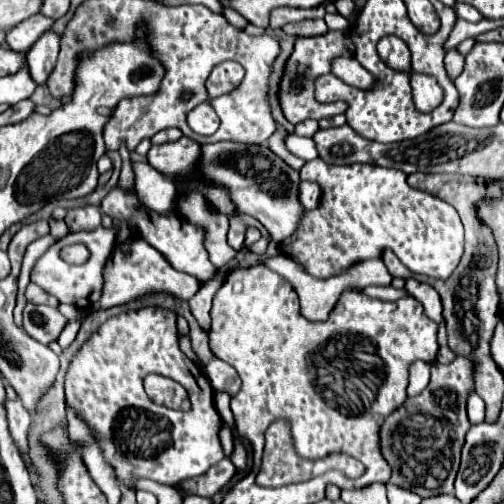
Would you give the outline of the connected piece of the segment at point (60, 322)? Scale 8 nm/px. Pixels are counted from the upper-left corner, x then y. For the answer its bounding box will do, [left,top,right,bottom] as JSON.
[23,302,67,344]

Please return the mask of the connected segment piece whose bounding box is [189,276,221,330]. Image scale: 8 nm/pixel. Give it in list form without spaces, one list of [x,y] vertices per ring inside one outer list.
[[[213,276],[211,280],[207,280],[205,284],[201,284],[199,292],[189,300],[189,306],[191,306],[191,312],[193,316],[197,318],[199,326],[203,330],[209,328],[209,310],[211,310],[211,300],[213,300],[213,294],[219,290],[221,286],[221,278],[219,276]]]

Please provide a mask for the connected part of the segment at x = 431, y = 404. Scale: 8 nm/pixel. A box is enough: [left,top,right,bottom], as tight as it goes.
[381,356,475,498]

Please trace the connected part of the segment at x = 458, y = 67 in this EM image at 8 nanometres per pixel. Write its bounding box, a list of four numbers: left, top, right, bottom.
[445,48,465,80]

